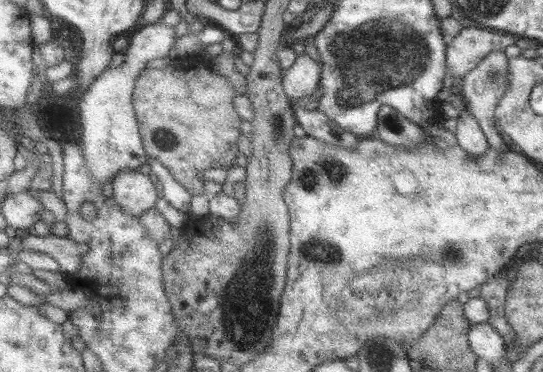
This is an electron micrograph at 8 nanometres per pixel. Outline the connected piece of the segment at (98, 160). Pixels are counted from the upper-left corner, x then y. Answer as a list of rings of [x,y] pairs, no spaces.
[[[162,22],[145,26],[134,35],[128,49],[124,52],[126,55],[124,66],[113,66],[104,71],[104,74],[91,86],[91,90],[85,94],[85,98],[81,100],[79,107],[82,110],[84,126],[85,157],[98,184],[103,186],[109,183],[109,179],[115,179],[127,169],[140,171],[143,165],[151,163],[134,103],[135,91],[139,79],[147,69],[147,63],[151,59],[170,57],[177,40],[175,26],[162,24]]]

